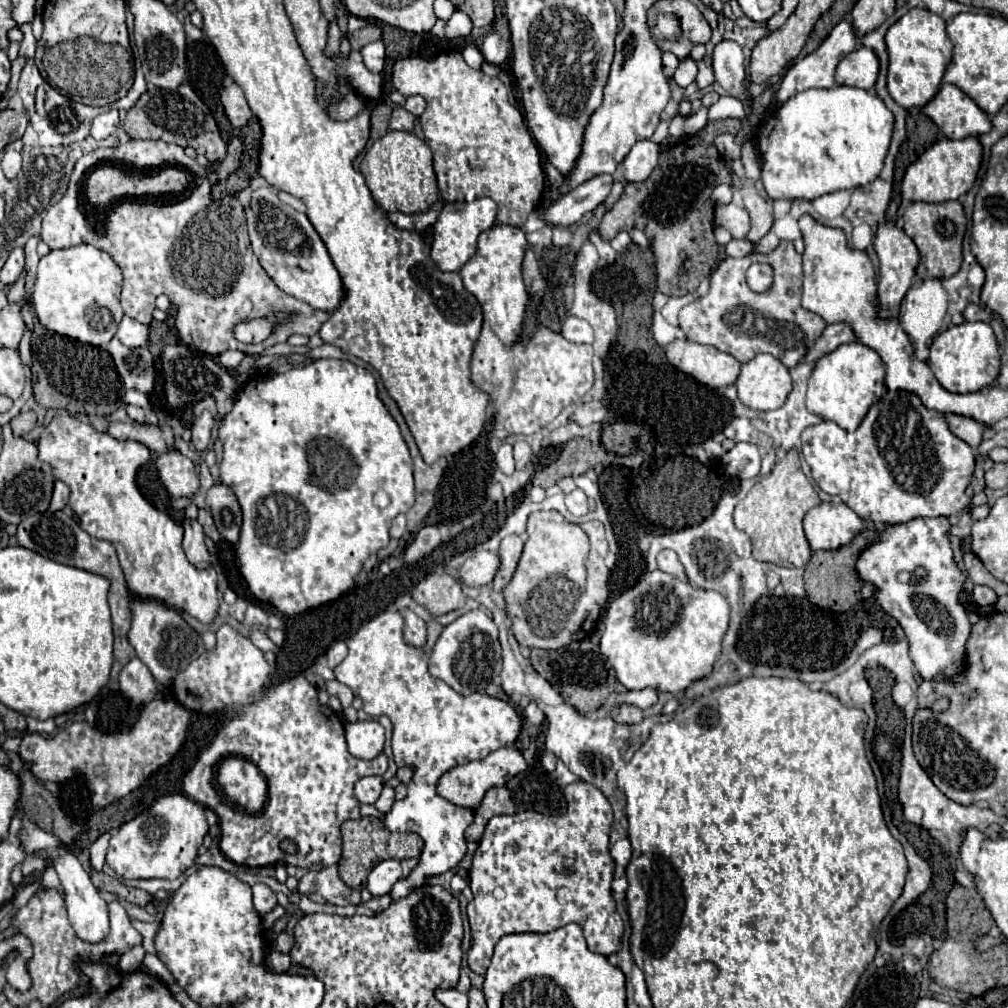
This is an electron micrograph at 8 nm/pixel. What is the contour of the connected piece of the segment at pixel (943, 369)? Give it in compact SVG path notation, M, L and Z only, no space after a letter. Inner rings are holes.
M962 322L958 326L950 326L934 338L928 366L932 368L942 388L946 388L948 392L966 394L990 386L1000 372L1000 354L992 328L986 322Z

